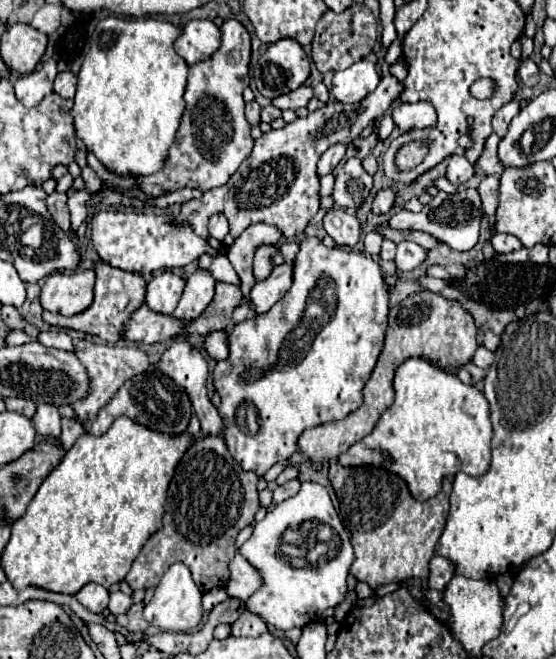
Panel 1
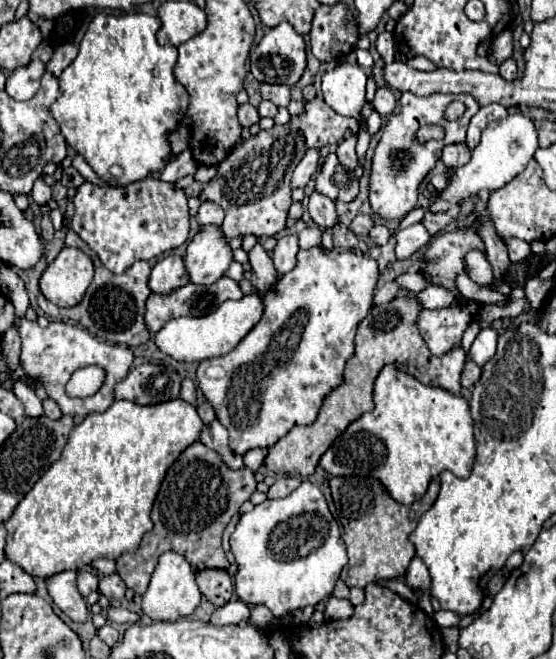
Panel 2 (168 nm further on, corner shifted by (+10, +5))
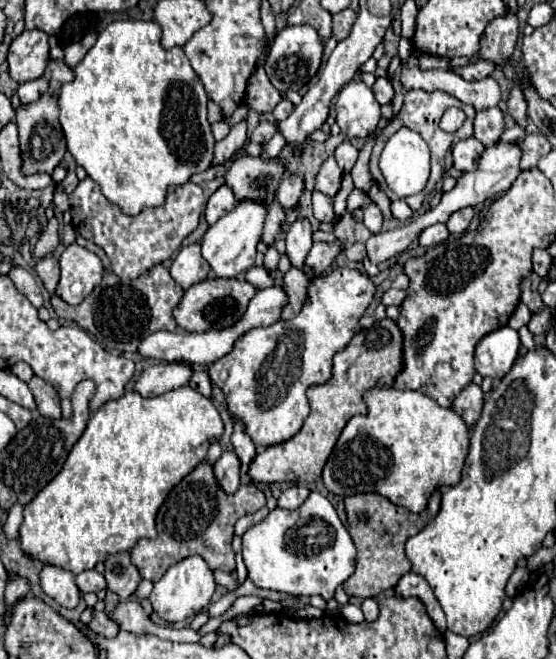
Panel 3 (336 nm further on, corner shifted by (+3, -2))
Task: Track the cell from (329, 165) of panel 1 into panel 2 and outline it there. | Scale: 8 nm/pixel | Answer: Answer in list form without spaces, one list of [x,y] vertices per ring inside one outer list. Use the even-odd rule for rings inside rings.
[[[308,150],[304,154],[304,158],[300,160],[300,164],[296,166],[296,170],[292,174],[292,180],[290,180],[290,186],[292,188],[304,188],[306,182],[316,172],[316,168],[318,168],[318,150]]]

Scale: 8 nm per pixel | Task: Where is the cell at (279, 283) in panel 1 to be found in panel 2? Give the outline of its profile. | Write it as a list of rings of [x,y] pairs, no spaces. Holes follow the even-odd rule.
[[[288,234],[288,236],[282,236],[278,238],[278,244],[272,252],[272,260],[276,264],[276,270],[280,274],[286,274],[294,268],[296,264],[296,254],[298,254],[298,236],[296,234]]]

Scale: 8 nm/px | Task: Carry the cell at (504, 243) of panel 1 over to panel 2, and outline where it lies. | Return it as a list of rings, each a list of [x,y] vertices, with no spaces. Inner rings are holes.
[[[518,238],[506,240],[506,250],[508,250],[512,262],[520,262],[520,260],[524,260],[532,252],[530,250],[530,244],[524,242],[524,240],[518,240]]]

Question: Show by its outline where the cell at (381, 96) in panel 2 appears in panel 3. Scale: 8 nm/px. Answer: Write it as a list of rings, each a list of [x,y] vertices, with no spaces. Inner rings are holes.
[[[379,77],[375,81],[375,85],[373,85],[373,95],[379,101],[379,105],[389,105],[395,99],[395,89],[393,89],[393,85],[391,85],[389,79],[381,79]]]

